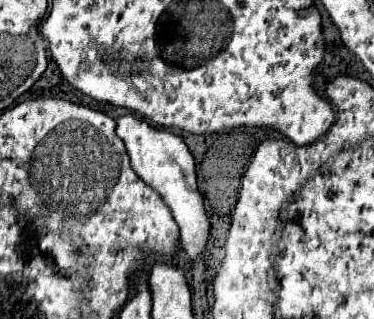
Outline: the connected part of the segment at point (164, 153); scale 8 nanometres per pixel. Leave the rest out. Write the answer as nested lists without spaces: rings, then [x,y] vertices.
[[[125,115],[117,119],[117,135],[123,139],[127,147],[127,153],[131,157],[131,167],[135,169],[135,173],[139,173],[139,177],[149,187],[153,187],[171,209],[175,223],[181,229],[181,245],[187,251],[189,259],[197,261],[211,237],[211,223],[205,213],[203,195],[197,189],[195,159],[189,153],[185,141],[167,129],[151,127],[147,121],[141,121],[135,115]]]

